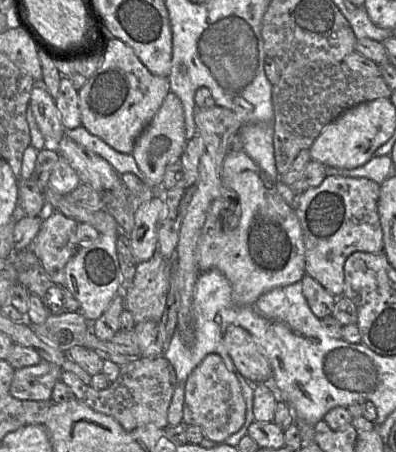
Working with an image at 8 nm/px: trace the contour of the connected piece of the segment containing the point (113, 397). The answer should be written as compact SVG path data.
M140 357L121 366L117 379L105 390L96 390L84 384L72 372L62 372L60 381L67 385L76 399L94 411L113 417L126 431L153 424L160 429L169 427L168 408L177 385L176 374L171 363L164 357Z

